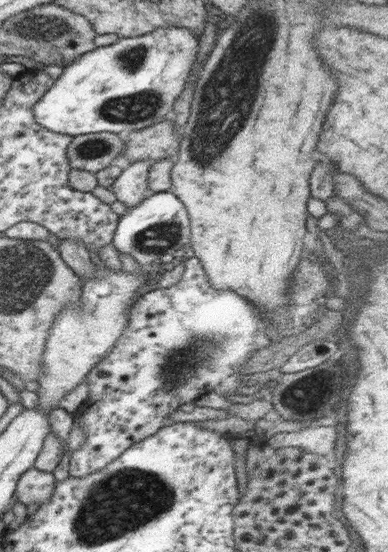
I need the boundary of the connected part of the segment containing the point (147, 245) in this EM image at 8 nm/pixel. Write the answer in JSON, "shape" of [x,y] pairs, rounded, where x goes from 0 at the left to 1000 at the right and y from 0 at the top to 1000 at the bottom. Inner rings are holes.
{"shape":[[[438,344],[389,350],[358,373],[332,377],[299,406],[289,444],[304,457],[338,462],[358,480],[389,487],[415,478],[415,462],[446,462],[472,451],[490,429],[490,393],[472,368]]]}

